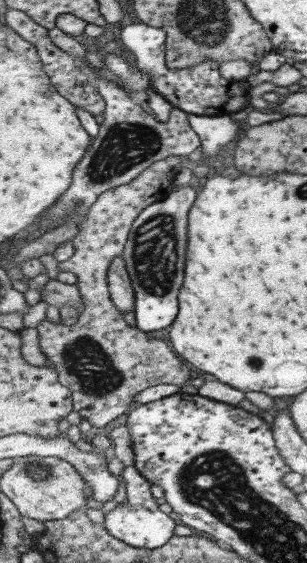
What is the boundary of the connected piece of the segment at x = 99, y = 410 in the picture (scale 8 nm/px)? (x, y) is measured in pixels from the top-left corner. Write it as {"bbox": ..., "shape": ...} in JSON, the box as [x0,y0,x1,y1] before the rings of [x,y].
{"bbox":[38,156,192,428],"shape":[[[171,156],[152,164],[149,169],[138,175],[133,181],[122,186],[107,190],[102,193],[92,208],[88,211],[86,218],[77,224],[77,234],[71,239],[73,254],[65,261],[58,262],[57,268],[60,272],[68,271],[76,274],[78,290],[82,294],[82,309],[78,322],[72,326],[66,326],[58,322],[50,322],[47,318],[38,325],[40,331],[40,344],[46,354],[50,365],[58,371],[61,383],[70,387],[73,396],[73,411],[81,415],[81,419],[88,420],[96,428],[104,428],[116,418],[128,411],[128,406],[134,402],[134,398],[158,384],[175,384],[178,387],[188,384],[192,370],[182,360],[178,360],[178,354],[168,348],[163,339],[150,337],[137,325],[130,327],[124,320],[123,312],[113,303],[109,292],[109,270],[115,258],[123,256],[125,246],[129,239],[134,221],[141,216],[142,211],[152,205],[150,198],[156,194],[160,196],[164,186],[174,182],[176,172],[182,168],[182,158]]]}

